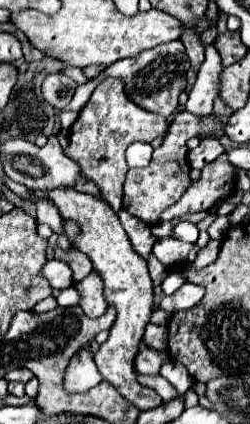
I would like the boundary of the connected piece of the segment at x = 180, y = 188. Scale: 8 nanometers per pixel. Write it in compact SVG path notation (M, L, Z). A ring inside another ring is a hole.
M184 111L178 113L174 123L170 125L168 135L164 137L164 143L154 149L152 161L148 167L144 169L128 169L126 173L126 183L124 183L124 197L122 197L122 205L128 213L132 213L134 217L138 217L140 221L144 221L146 225L154 225L158 223L158 217L164 209L168 209L170 205L174 205L184 191L190 185L190 167L187 162L186 141L194 135L198 137L208 137L214 129L224 129L224 125L220 123L218 117L210 115L210 117L194 117L192 113Z

